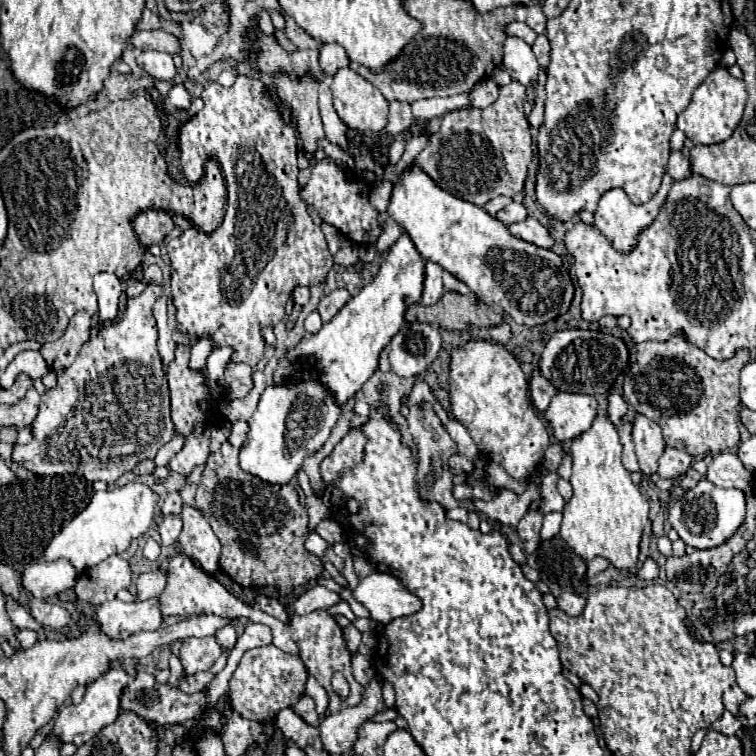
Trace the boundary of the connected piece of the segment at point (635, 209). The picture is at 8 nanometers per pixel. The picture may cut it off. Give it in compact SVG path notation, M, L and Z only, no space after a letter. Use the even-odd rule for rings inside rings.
M665 174L665 176L663 176L663 182L661 182L661 188L659 188L659 192L655 194L655 198L649 200L647 204L643 204L643 206L631 204L631 200L627 200L627 194L625 194L621 188L615 188L615 190L611 190L611 192L605 192L605 194L601 196L599 208L597 208L597 212L595 212L595 228L611 242L611 246L613 246L615 250L619 250L619 252L623 252L623 254L629 254L629 252L637 246L637 236L639 236L639 232L643 232L643 230L657 218L659 208L663 206L665 198L667 198L667 194L669 194L669 190L671 190L671 186L673 186L673 182L675 182L675 180L673 180L669 174Z

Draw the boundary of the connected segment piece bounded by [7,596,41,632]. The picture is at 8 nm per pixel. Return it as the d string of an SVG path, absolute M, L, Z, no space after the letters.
M7 596L7 614L11 616L13 624L19 628L19 630L41 630L41 626L35 622L35 618L11 596Z

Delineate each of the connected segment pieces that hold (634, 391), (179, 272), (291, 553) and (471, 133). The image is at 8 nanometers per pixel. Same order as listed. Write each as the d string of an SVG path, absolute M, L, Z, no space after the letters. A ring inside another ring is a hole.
M675 336L667 342L643 342L637 344L637 360L625 374L625 400L663 428L667 446L685 450L691 456L719 454L739 442L739 372L747 362L747 350L739 350L731 360L713 360L701 348L687 344L685 336Z
M239 76L237 82L231 86L231 88L223 88L219 82L209 82L201 94L205 106L201 112L197 112L193 118L189 118L183 126L180 127L178 134L178 147L180 152L180 162L183 166L183 173L190 183L198 182L204 175L204 166L207 160L217 160L219 166L221 166L221 174L225 178L225 186L227 186L227 192L229 192L229 206L227 206L227 212L225 212L225 220L223 224L213 230L211 234L205 234L205 232L199 232L195 228L191 230L185 230L179 238L173 238L169 240L167 244L167 252L169 252L169 260L171 260L171 300L173 300L173 306L177 308L177 330L189 334L189 336L197 336L197 338L211 338L215 340L217 348L223 348L223 346L231 346L233 348L233 354L231 354L231 362L245 362L249 366L257 366L259 360L263 358L265 354L265 340L263 340L263 334L261 330L265 326L275 326L283 320L285 316L285 304L293 292L295 286L315 286L315 284L321 284L327 280L327 272L333 268L333 256L327 248L327 242L325 242L325 236L321 232L321 228L317 228L317 224L313 224L309 212L307 212L307 204L303 204L301 196L299 196L299 184L297 184L297 174L299 174L299 168L297 168L297 130L295 126L291 124L291 114L277 102L269 96L269 90L265 88L265 84L257 78L251 78L251 76Z
M223 442L217 452L209 454L201 484L197 486L195 508L211 524L223 546L219 566L237 584L249 588L273 586L281 596L287 596L323 572L321 558L305 550L309 516L299 504L293 484L269 486L257 476L243 472L239 466L239 448L229 442Z
M511 82L501 86L499 98L483 110L469 106L445 114L439 132L429 136L427 146L413 164L429 174L429 178L445 192L477 206L485 206L501 194L519 194L533 156L530 124L523 112L525 100L527 88L519 82Z

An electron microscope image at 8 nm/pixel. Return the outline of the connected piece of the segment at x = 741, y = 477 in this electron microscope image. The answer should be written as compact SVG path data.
M731 452L713 458L707 468L707 480L717 488L739 488L743 492L753 490L753 474L741 464L737 454Z

